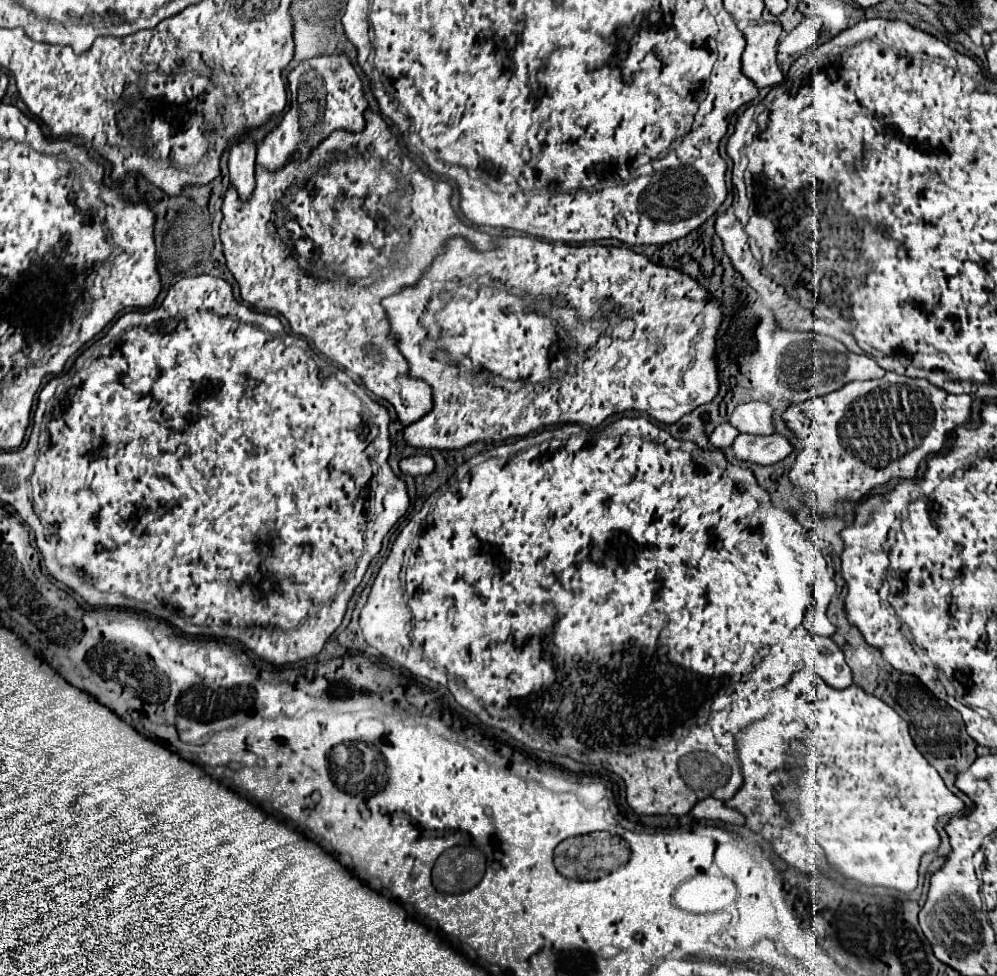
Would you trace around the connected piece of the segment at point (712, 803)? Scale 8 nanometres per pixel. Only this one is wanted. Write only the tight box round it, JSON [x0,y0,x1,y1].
[691,799,745,825]

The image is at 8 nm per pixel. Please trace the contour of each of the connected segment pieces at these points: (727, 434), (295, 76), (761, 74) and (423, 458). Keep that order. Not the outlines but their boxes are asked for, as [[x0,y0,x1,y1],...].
[[711,423,739,449],[257,53,367,171],[741,23,783,89],[399,455,435,477]]

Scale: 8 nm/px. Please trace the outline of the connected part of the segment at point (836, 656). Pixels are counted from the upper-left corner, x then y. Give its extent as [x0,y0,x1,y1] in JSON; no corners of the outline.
[803,637,853,689]

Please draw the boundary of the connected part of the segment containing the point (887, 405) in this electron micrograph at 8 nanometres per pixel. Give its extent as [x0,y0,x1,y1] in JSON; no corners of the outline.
[783,371,971,513]

